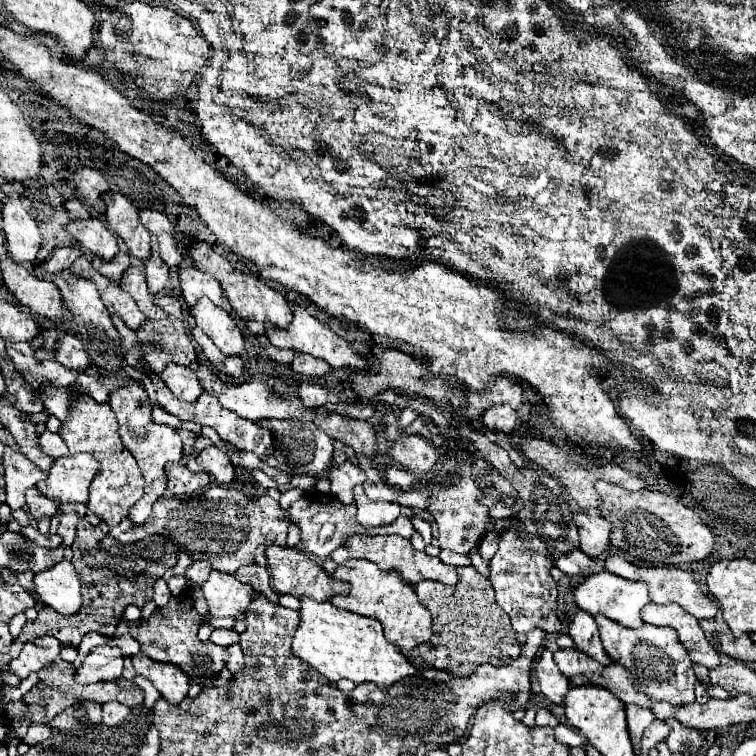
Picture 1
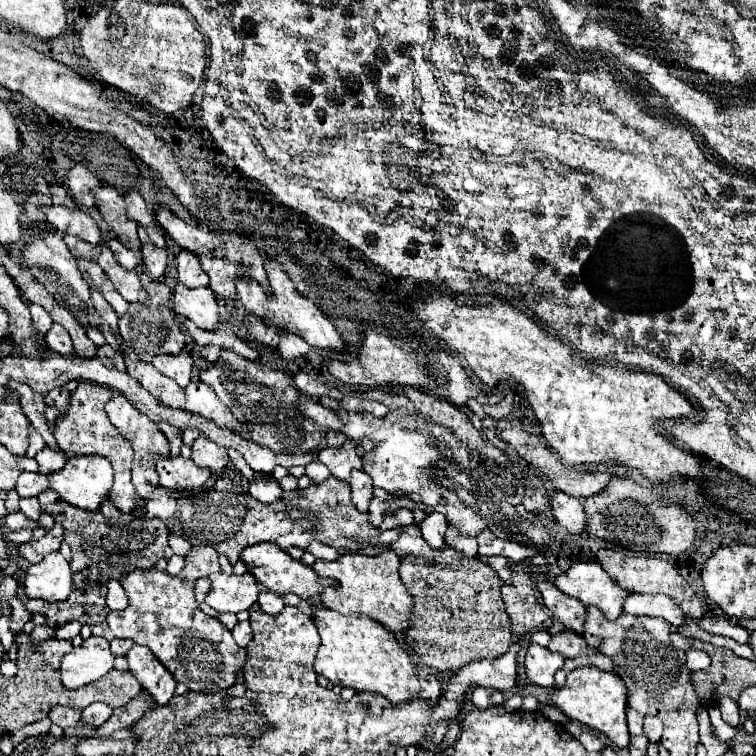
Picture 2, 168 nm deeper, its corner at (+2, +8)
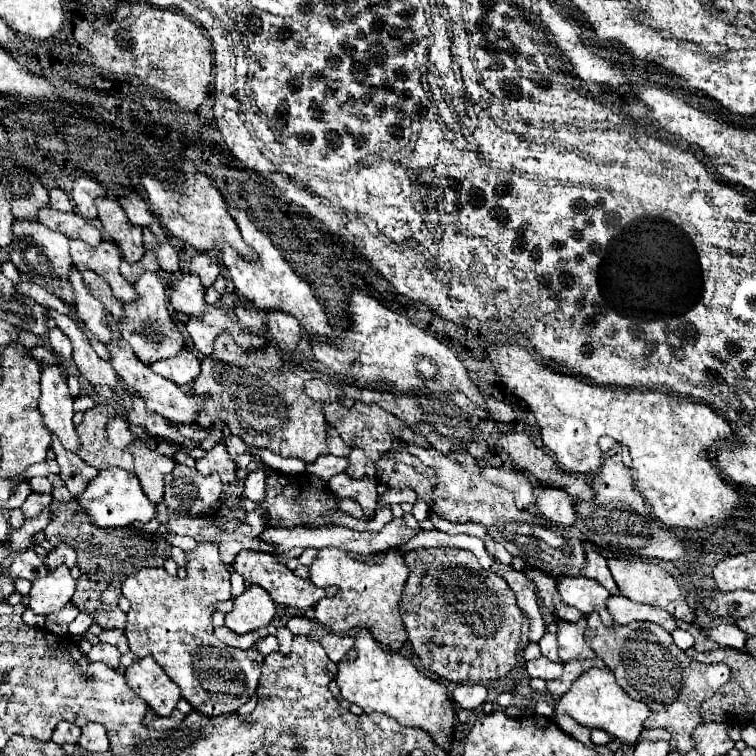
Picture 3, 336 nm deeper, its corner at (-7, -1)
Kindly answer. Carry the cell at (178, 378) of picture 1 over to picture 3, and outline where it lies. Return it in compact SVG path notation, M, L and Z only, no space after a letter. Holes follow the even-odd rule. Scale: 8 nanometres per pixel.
M183 348L177 356L169 360L153 362L151 370L179 386L185 386L185 384L191 384L199 376L199 360L189 348Z

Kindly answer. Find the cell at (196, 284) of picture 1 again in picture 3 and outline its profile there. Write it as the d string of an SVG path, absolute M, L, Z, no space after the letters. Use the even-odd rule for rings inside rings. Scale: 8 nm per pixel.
M203 252L203 254L197 254L191 260L191 268L189 270L195 272L201 278L201 284L205 288L209 288L219 276L219 262L217 262L217 258L213 258L207 252Z

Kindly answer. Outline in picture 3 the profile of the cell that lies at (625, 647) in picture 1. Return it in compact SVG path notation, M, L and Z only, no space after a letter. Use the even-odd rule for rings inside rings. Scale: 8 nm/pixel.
M589 614L585 640L615 674L617 684L635 700L649 704L651 716L645 720L645 726L669 730L677 742L677 750L687 754L693 748L691 732L701 724L699 706L729 680L729 668L721 662L703 664L689 658L675 646L671 634L653 622L603 626L597 614Z

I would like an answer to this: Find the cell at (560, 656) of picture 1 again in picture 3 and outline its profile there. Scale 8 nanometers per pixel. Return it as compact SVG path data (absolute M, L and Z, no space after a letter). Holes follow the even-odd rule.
M585 616L577 622L565 622L565 620L555 620L557 624L557 640L559 640L559 658L563 662L569 660L585 660L585 658L595 658L597 654L593 652L593 648L589 648L589 644L583 638L585 632Z

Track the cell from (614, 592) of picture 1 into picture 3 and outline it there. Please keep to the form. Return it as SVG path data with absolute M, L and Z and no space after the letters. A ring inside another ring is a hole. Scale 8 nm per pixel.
M565 576L557 580L557 590L565 604L575 606L583 614L599 612L605 626L613 624L613 618L605 608L609 592L599 582L587 576Z

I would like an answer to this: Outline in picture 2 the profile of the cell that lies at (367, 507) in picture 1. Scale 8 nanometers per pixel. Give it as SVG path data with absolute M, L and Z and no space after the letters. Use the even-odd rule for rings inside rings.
M352 471L350 487L352 487L352 501L354 501L356 509L358 509L360 513L366 513L370 501L374 499L372 479L370 479L364 471Z

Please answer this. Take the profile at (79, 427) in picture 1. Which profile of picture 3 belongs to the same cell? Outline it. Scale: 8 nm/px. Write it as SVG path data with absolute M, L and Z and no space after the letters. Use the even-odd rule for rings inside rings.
M97 404L95 408L85 412L83 422L77 426L77 436L81 440L79 456L97 470L117 466L133 472L133 456L127 450L115 448L107 440L105 426L113 416L115 408L109 404Z

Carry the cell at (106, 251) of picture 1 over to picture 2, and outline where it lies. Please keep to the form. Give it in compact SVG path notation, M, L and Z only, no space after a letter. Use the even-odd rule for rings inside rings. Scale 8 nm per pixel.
M50 205L50 207L44 207L44 213L46 213L48 223L54 225L58 231L76 235L76 237L92 243L94 247L102 243L102 231L86 211L82 211L78 207L68 209L62 205Z

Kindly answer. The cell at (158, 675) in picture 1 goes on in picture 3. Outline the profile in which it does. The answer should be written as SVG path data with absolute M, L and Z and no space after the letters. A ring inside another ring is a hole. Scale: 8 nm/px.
M149 656L129 666L123 676L129 688L141 700L145 700L145 704L159 716L169 716L175 710L177 702L181 700L177 684Z

